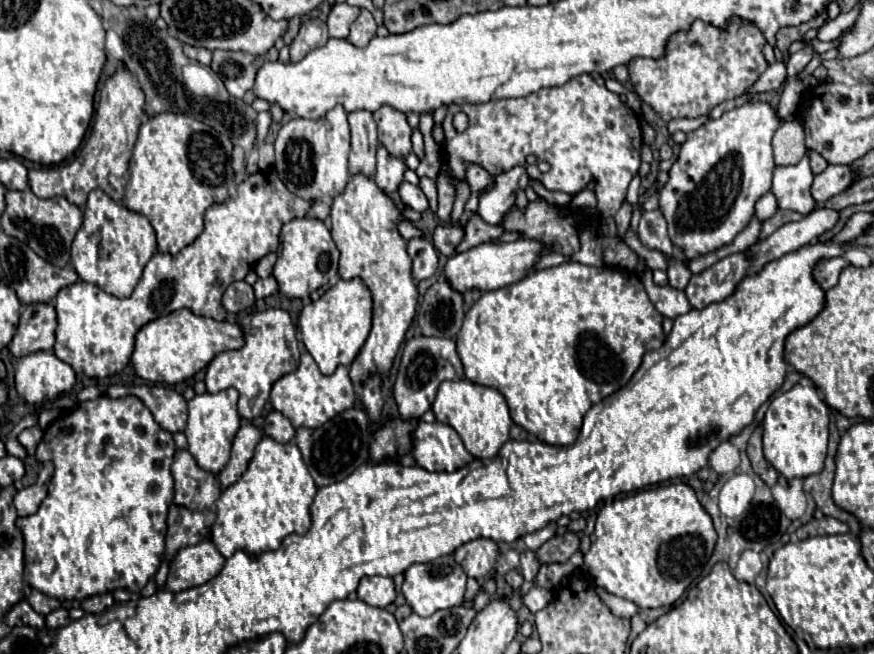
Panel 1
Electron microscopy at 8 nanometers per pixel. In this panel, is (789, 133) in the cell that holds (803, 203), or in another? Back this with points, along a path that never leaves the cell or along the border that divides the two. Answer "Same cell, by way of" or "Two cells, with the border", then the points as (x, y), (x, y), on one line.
Two cells, with the border (775, 165), (791, 166), (794, 164), (798, 164), (798, 162), (800, 162), (800, 160), (803, 158), (803, 155), (805, 154), (805, 148)

